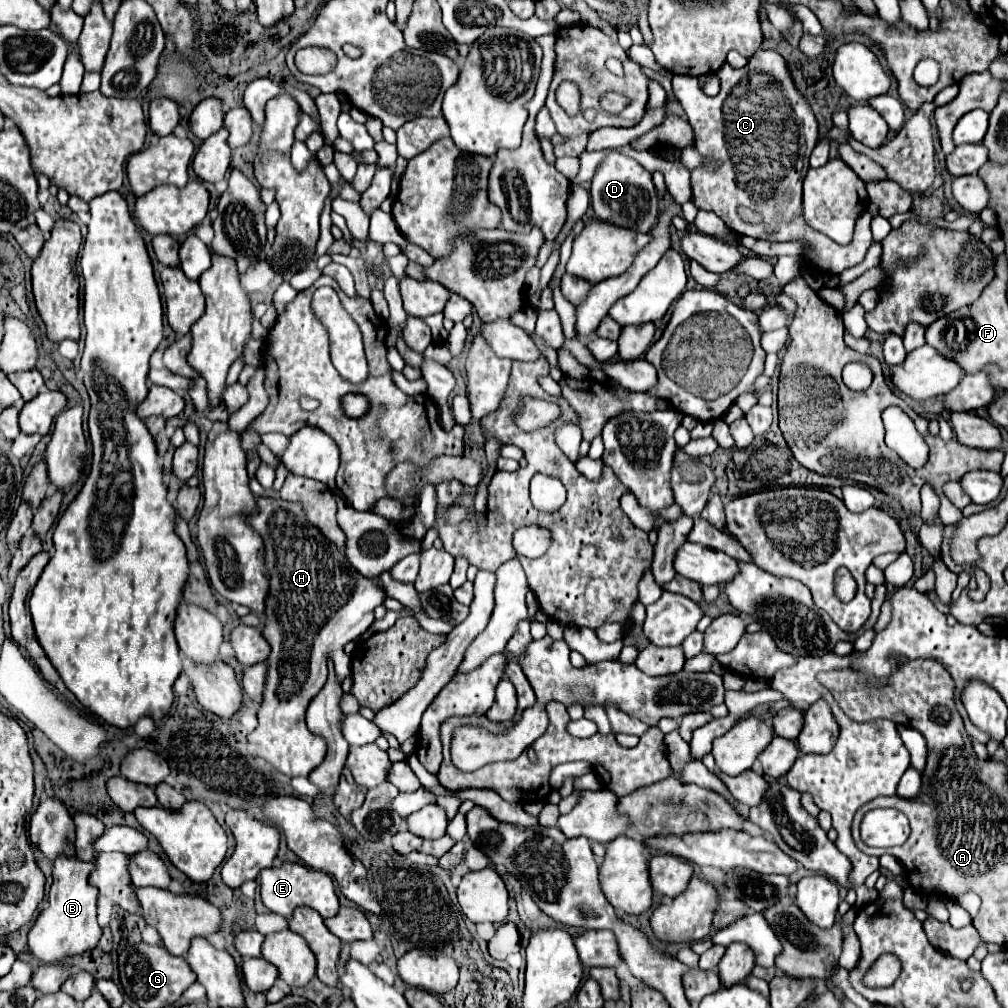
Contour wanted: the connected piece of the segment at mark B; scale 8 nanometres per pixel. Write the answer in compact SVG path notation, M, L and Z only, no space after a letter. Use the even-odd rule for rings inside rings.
M60 854L54 860L54 872L52 872L54 882L48 894L48 908L40 912L28 934L30 952L42 962L62 962L68 956L84 954L86 950L96 948L102 936L102 928L98 926L96 920L98 890L88 884L88 874L94 868L96 868L94 864L82 862L76 856L68 858L66 854Z

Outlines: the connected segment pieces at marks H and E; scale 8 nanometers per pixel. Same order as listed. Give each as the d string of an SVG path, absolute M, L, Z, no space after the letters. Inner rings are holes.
M258 498L260 512L250 516L250 526L262 536L266 546L266 566L270 570L270 594L266 598L266 626L264 638L272 646L268 658L270 670L266 676L266 694L258 710L258 728L248 736L248 742L258 744L258 756L272 764L288 778L308 776L326 754L326 742L306 728L304 714L310 700L322 690L328 678L328 658L334 660L336 676L342 682L350 676L350 656L344 654L344 646L362 636L374 622L374 608L382 606L380 578L364 578L354 570L340 552L340 548L324 538L324 534L306 520L306 514L298 502L286 502L282 498Z
M284 862L280 868L268 868L260 872L260 892L262 892L262 902L268 910L274 914L280 914L284 918L292 918L294 908L298 906L310 906L314 908L322 918L332 918L338 914L338 896L334 892L334 882L328 874L316 872L308 866L302 864L290 864Z

